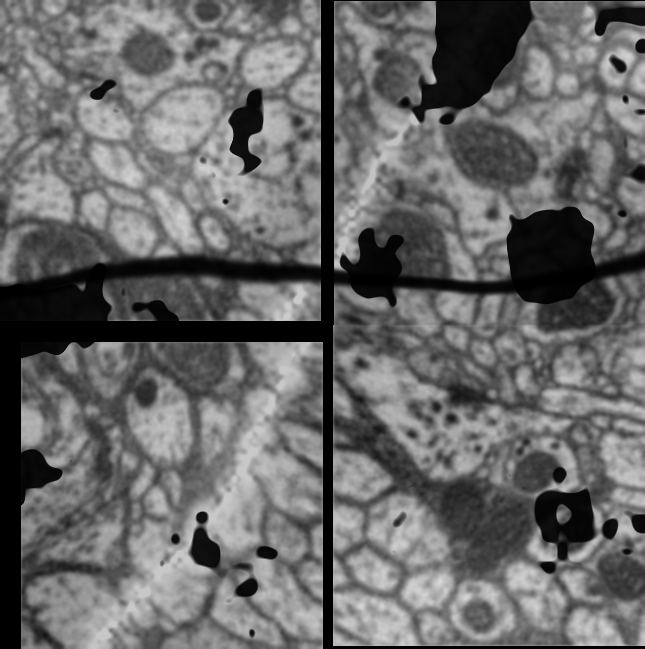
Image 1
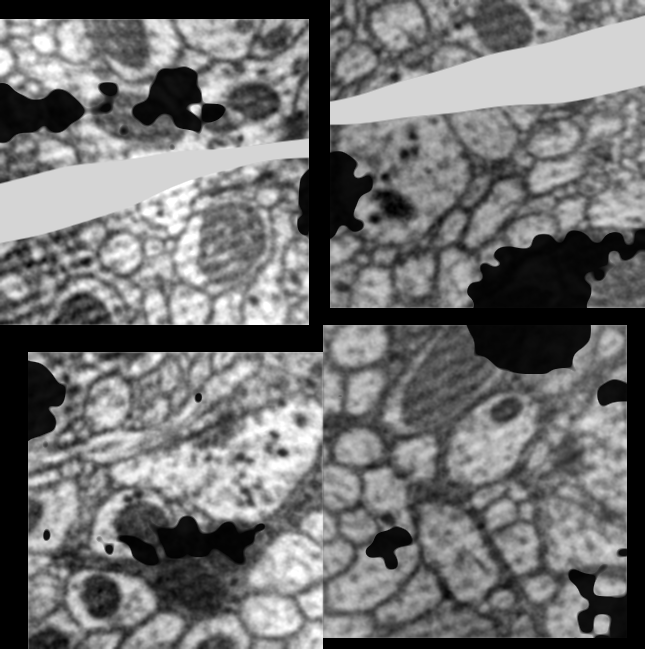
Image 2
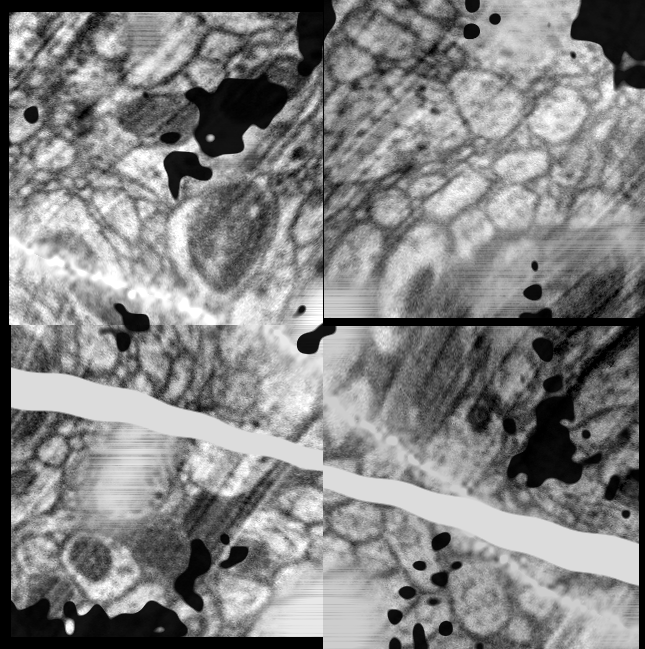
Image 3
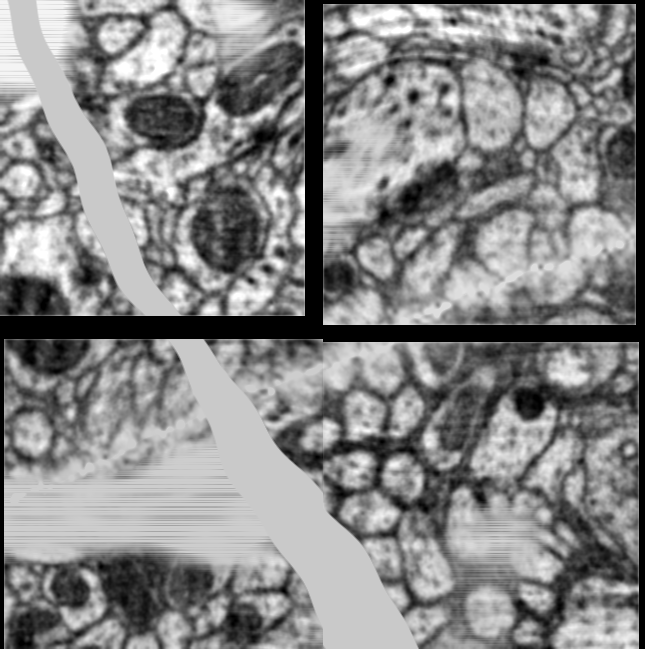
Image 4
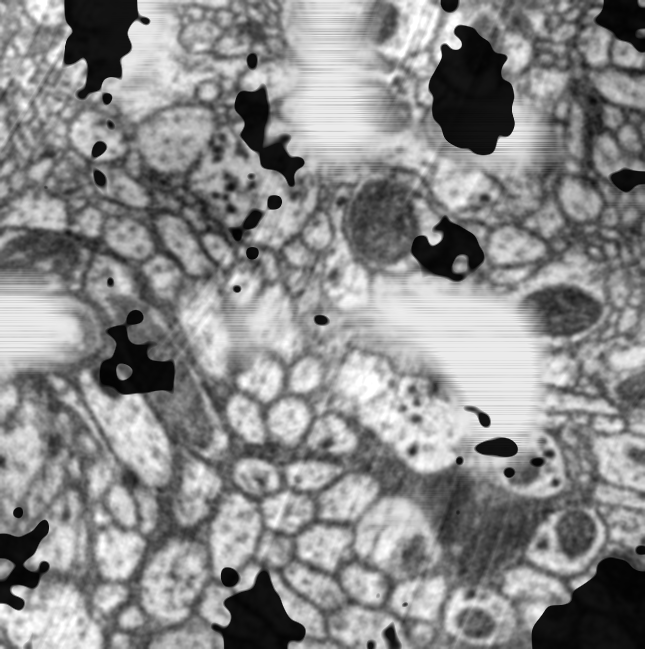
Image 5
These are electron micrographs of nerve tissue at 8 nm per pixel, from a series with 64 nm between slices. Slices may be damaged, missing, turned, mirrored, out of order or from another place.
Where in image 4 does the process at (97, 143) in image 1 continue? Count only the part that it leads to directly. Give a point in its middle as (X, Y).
(510, 190)

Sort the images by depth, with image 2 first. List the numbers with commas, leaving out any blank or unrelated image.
2, 1, 5, 3, 4

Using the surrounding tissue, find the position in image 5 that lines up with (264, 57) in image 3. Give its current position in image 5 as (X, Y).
(384, 83)

